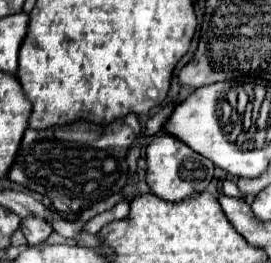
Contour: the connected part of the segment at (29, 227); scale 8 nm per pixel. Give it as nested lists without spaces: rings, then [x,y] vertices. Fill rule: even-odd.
[[[25,219],[21,223],[21,231],[27,239],[27,245],[39,245],[47,241],[47,237],[53,233],[53,227],[41,219]]]

